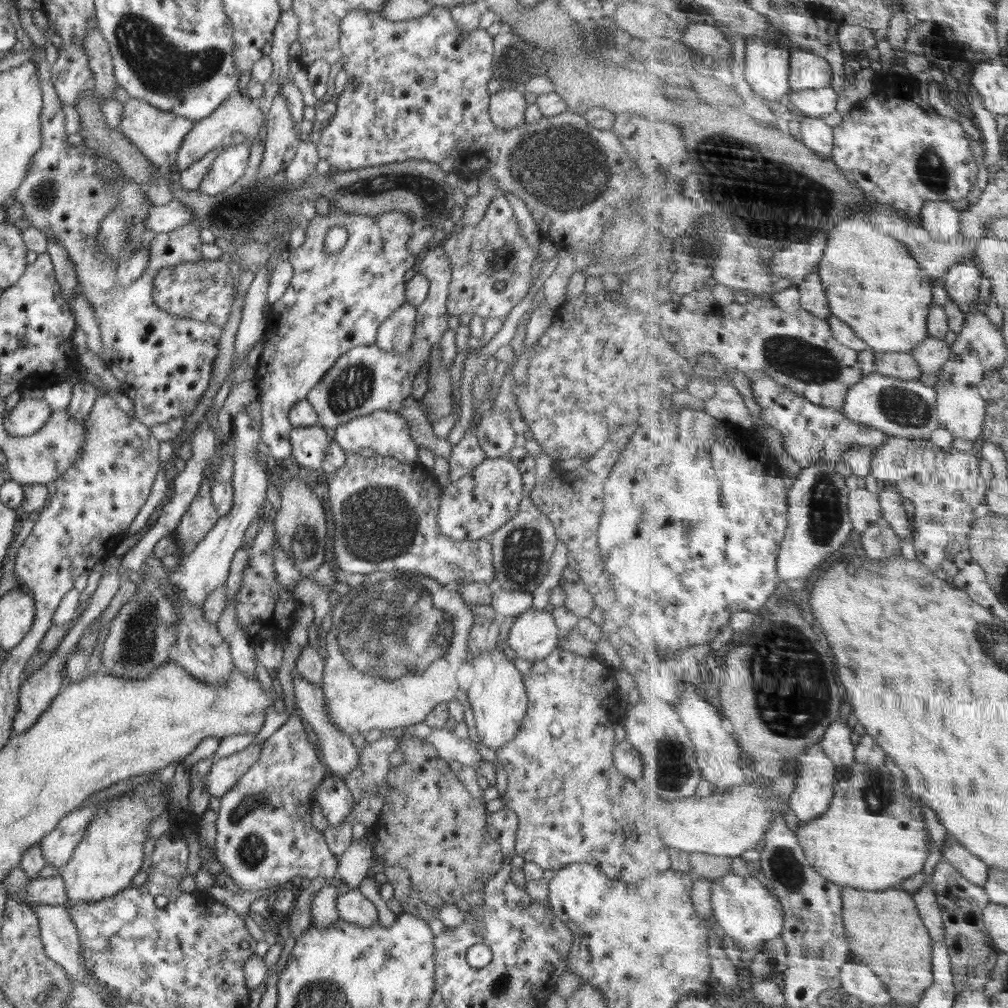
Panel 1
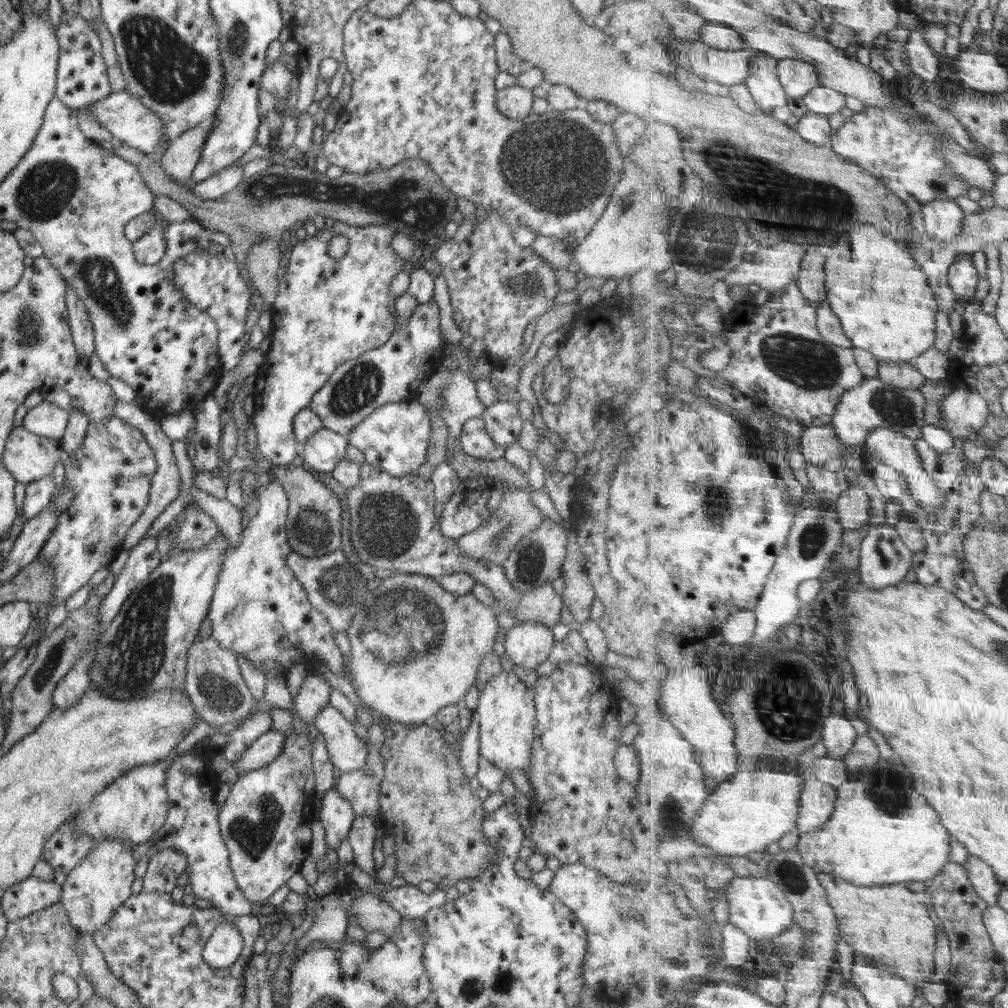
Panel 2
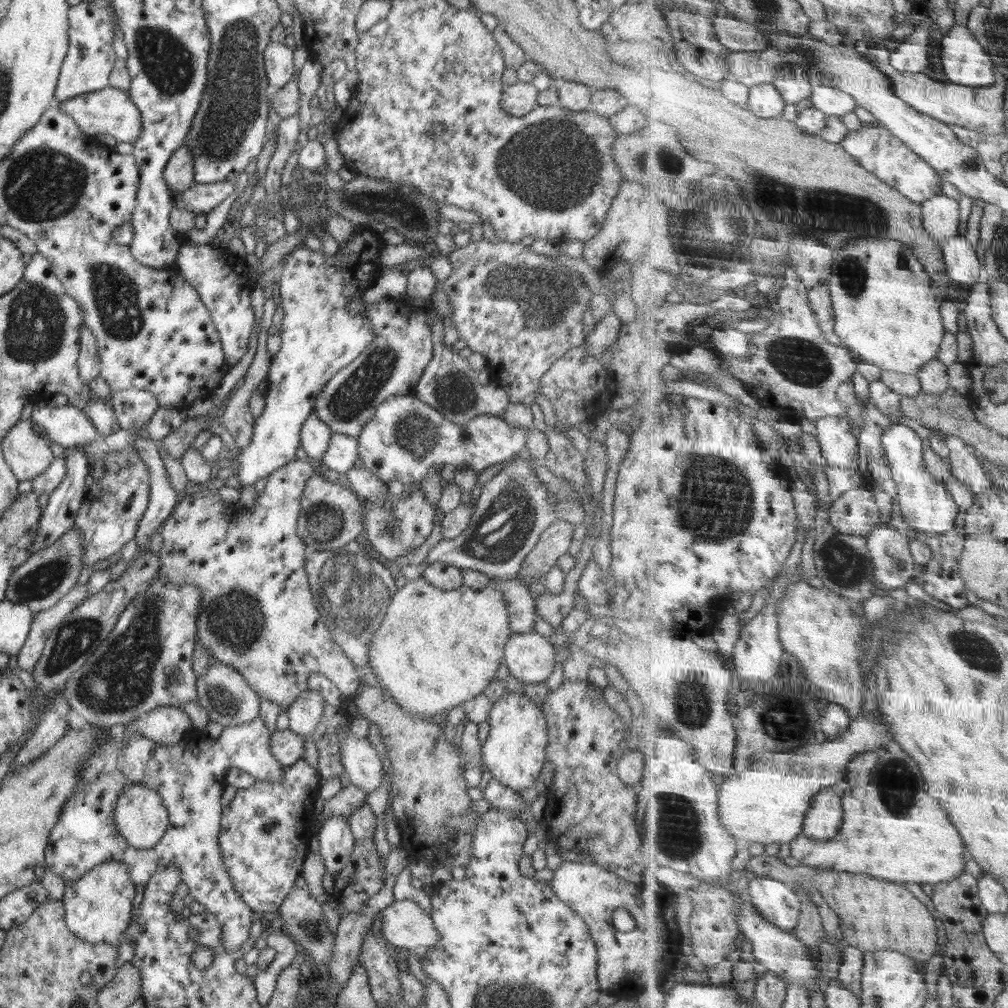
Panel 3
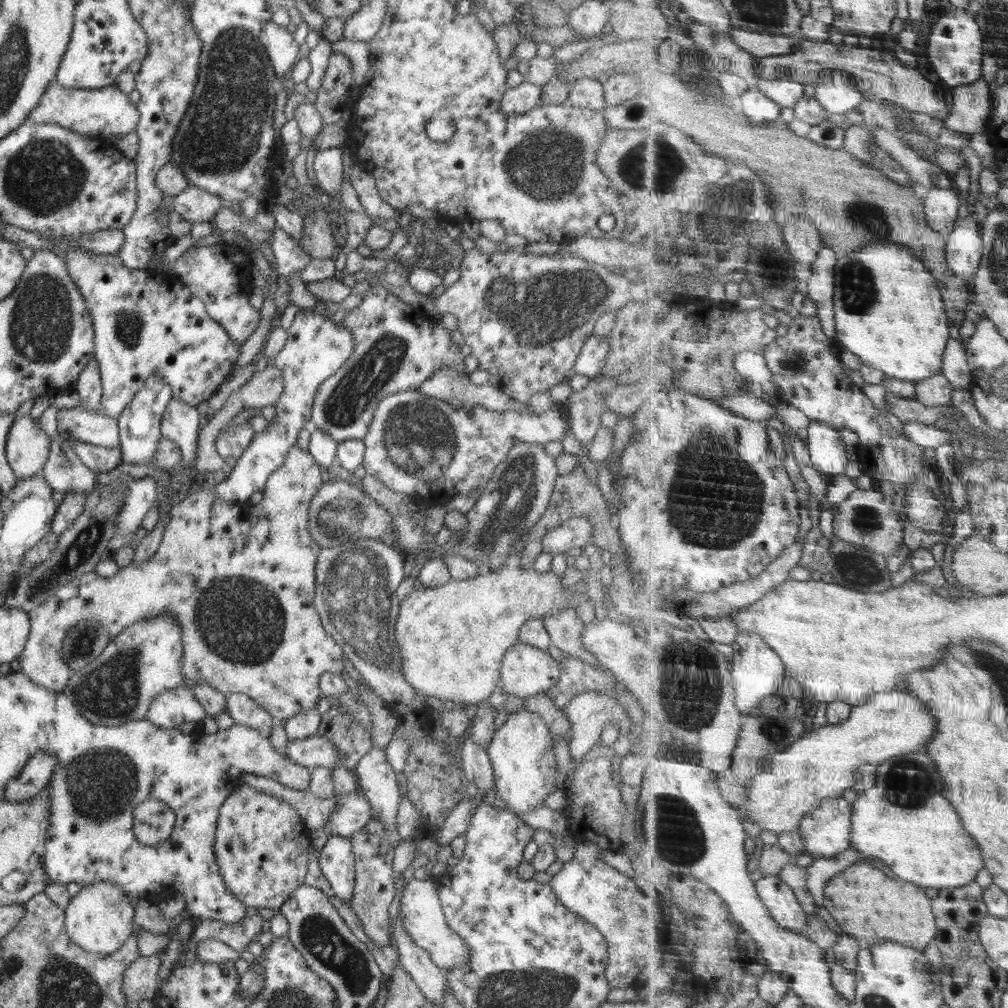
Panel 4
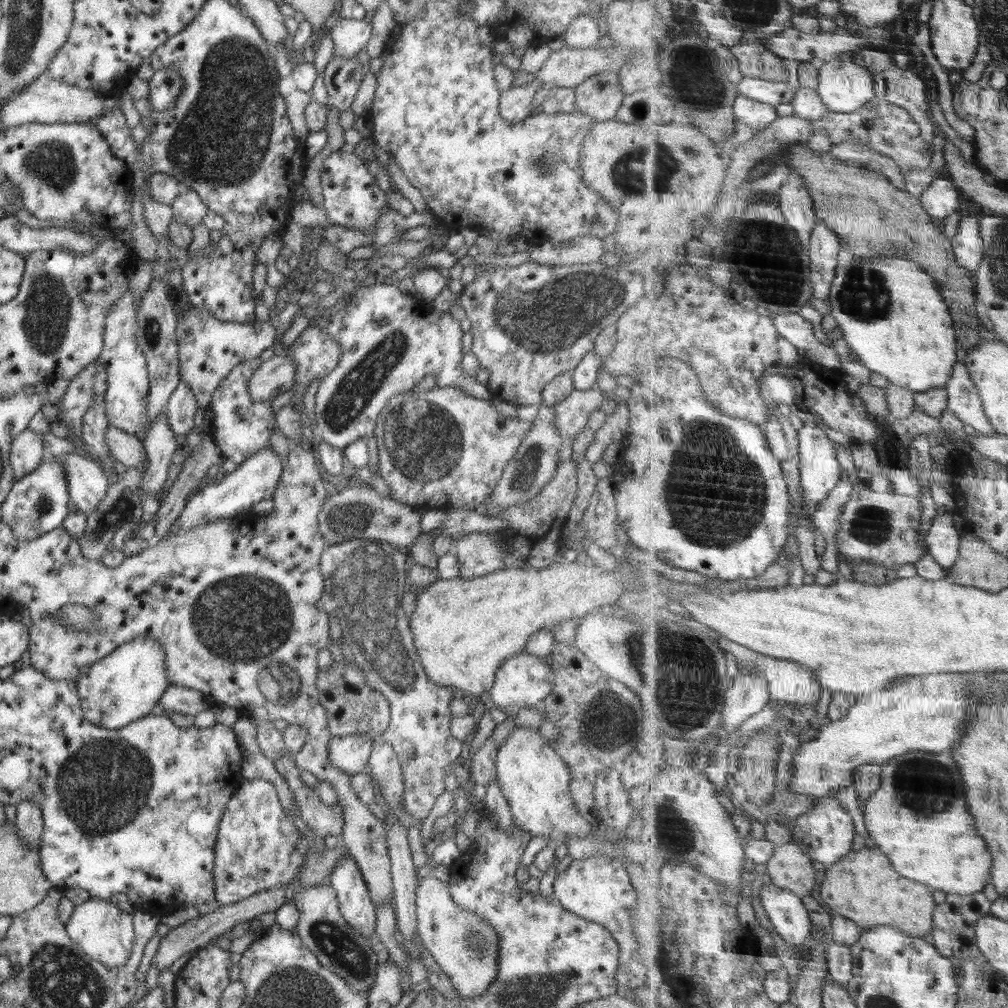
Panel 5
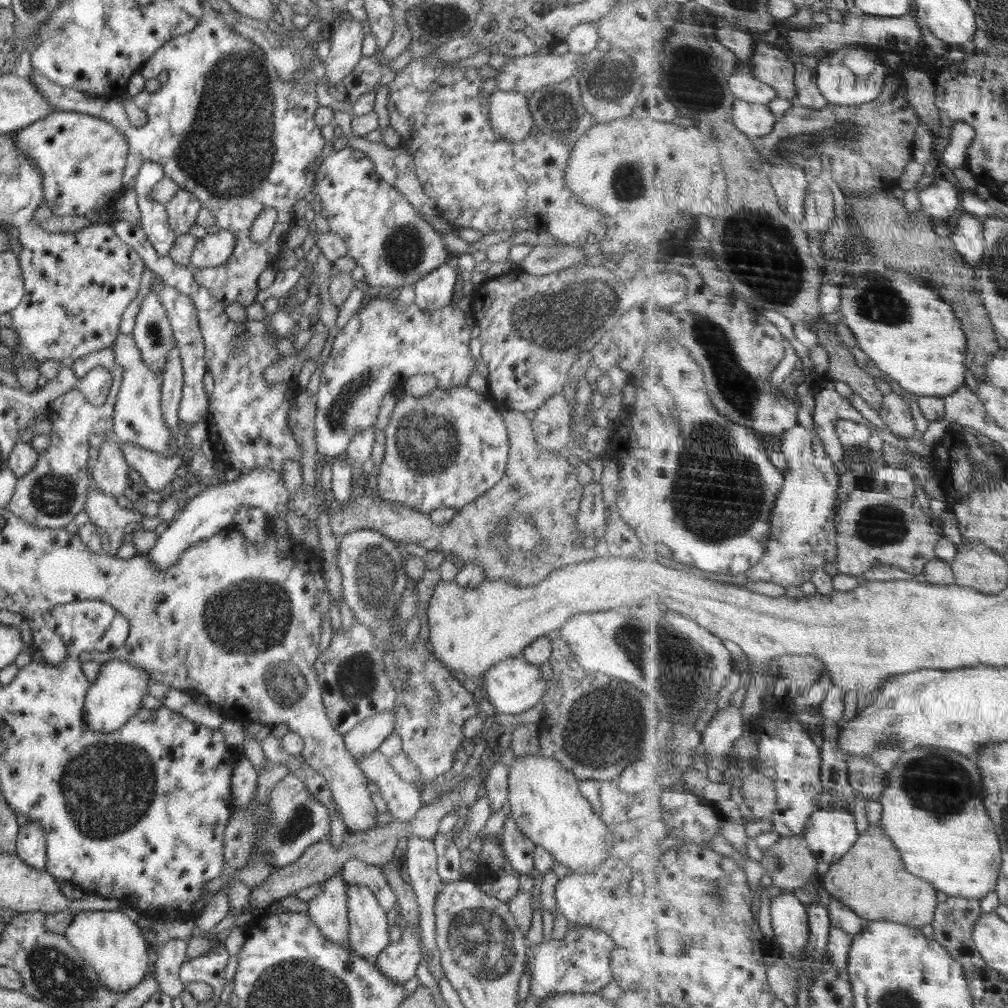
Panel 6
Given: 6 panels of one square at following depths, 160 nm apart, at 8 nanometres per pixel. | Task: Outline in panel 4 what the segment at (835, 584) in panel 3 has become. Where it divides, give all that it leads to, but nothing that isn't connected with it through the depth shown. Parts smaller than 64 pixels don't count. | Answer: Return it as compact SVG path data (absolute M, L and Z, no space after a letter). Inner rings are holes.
M815 525L805 540L805 551L800 565L809 571L818 570L823 576L831 574L833 582L844 587L864 593L886 593L893 588L892 571L884 555L878 554L865 546L840 539L838 536L829 538L820 525Z

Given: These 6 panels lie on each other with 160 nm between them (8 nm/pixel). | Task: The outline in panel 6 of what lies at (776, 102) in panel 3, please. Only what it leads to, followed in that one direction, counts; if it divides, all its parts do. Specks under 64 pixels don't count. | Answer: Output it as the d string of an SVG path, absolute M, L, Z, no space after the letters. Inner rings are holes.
M738 99L735 101L735 126L752 140L770 136L777 124L775 113L768 105L752 104Z

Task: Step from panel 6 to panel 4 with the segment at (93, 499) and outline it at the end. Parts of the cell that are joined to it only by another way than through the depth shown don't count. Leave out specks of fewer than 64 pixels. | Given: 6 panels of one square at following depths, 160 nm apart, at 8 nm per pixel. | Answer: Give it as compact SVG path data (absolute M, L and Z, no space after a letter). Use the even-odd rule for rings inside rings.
M53 439L49 448L49 460L43 466L43 479L55 492L84 493L88 496L96 484L96 472L82 464L82 460L76 456L72 446L67 440Z

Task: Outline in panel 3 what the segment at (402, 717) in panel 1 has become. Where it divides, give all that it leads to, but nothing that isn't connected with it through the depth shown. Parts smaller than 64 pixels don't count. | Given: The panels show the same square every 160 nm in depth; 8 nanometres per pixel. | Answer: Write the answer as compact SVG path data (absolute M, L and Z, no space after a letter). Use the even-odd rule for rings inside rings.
M421 576L407 581L398 589L386 609L386 616L370 640L370 667L387 692L406 712L429 718L447 712L478 696L496 678L503 662L504 645L513 634L508 619L508 605L504 593L490 579L484 591L460 585L452 591L432 587Z

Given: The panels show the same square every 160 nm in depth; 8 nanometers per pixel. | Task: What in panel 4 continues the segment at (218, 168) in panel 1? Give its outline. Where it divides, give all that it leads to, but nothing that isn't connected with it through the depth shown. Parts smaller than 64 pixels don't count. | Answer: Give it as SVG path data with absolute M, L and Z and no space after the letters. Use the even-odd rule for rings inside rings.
M193 185L169 201L169 210L179 212L191 223L210 221L221 207L220 196L212 196Z

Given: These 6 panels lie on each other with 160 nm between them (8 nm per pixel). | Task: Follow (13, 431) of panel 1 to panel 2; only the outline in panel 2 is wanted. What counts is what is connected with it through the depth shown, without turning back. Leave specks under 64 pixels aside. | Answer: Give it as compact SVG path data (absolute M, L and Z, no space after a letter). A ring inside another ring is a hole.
M42 401L37 406L27 410L21 424L34 436L47 436L60 441L63 437L68 420L68 411L58 408L55 404Z

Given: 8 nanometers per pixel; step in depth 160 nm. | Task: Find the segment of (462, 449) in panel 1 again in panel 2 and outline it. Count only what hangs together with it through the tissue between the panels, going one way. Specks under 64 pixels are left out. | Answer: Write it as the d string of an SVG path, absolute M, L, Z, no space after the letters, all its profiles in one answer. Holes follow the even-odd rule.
M474 417L464 423L457 447L468 456L476 457L476 460L498 460L505 451L503 446L496 444L489 436L482 417Z

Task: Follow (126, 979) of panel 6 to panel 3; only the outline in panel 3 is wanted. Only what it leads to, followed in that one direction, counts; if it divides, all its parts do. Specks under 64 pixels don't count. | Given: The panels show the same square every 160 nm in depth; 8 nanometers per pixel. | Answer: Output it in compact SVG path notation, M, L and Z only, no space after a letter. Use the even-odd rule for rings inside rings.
M109 860L90 872L79 876L71 886L65 888L63 905L67 927L81 939L92 944L120 945L123 932L131 922L132 900L135 883L128 876L127 866L122 861Z

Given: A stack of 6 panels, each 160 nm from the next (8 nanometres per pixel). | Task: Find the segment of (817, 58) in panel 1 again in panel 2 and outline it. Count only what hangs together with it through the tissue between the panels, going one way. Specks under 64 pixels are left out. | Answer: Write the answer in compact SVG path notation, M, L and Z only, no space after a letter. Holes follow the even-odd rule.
M797 58L780 60L779 73L791 98L804 98L822 85L819 68L805 60Z

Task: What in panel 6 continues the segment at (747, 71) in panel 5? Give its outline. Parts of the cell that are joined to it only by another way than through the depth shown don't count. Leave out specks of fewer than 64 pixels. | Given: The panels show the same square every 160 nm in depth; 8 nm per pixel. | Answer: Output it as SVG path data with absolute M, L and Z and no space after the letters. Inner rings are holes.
M758 44L752 58L751 72L756 78L771 84L778 90L779 98L796 101L799 96L797 63L786 52L772 48L770 44Z

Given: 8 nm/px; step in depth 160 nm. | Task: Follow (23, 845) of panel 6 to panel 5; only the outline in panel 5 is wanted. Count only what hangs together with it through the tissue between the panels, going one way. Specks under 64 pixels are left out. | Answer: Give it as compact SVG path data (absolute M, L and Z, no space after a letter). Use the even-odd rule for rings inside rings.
M24 799L15 807L17 813L14 823L18 827L18 836L24 845L38 851L44 830L40 805L36 801Z

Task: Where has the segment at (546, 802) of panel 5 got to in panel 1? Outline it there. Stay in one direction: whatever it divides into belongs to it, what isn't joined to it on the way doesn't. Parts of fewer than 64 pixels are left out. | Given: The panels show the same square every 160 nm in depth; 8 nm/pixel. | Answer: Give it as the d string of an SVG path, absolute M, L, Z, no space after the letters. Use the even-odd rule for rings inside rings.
M497 649L475 656L472 660L472 668L474 668L474 682L468 688L468 700L474 710L476 732L483 746L496 752L514 740L526 716L529 700L523 676L515 668L514 662L508 661Z

